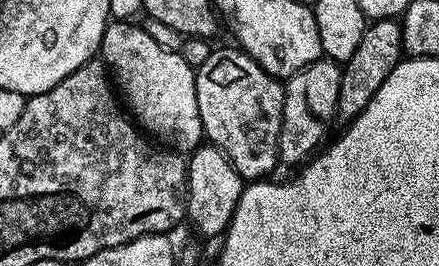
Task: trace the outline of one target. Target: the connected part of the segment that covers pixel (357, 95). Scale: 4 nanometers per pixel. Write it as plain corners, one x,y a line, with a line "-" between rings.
377,18
369,21
365,28
365,34
354,49
353,55
343,63
340,71
340,83
338,84
338,104
336,105
336,118
351,123
353,118
360,115
374,100
378,88
394,72
394,68
404,54
404,41
402,40
402,28
400,22
394,18

